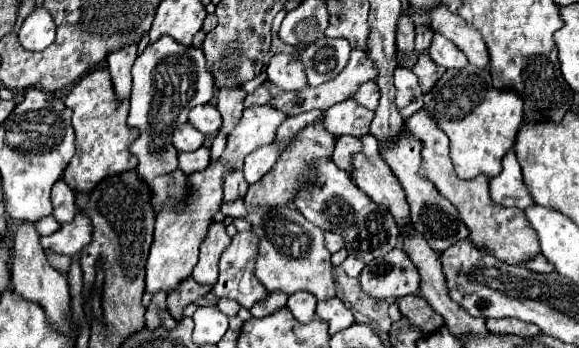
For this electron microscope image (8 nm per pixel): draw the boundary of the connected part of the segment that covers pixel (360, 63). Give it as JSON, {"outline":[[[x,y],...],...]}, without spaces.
{"outline":[[[352,49],[350,53],[350,61],[348,65],[342,69],[342,73],[338,77],[334,77],[332,81],[328,83],[322,83],[318,87],[304,87],[302,91],[282,91],[280,87],[274,87],[268,79],[264,81],[268,87],[270,87],[270,105],[274,105],[274,109],[286,113],[286,115],[300,115],[304,111],[312,111],[312,109],[320,109],[320,111],[326,111],[330,109],[332,105],[344,101],[344,99],[350,99],[354,95],[354,91],[358,91],[358,87],[366,81],[376,81],[378,77],[378,69],[374,67],[374,63],[368,59],[368,55],[362,51],[362,49]]]}

